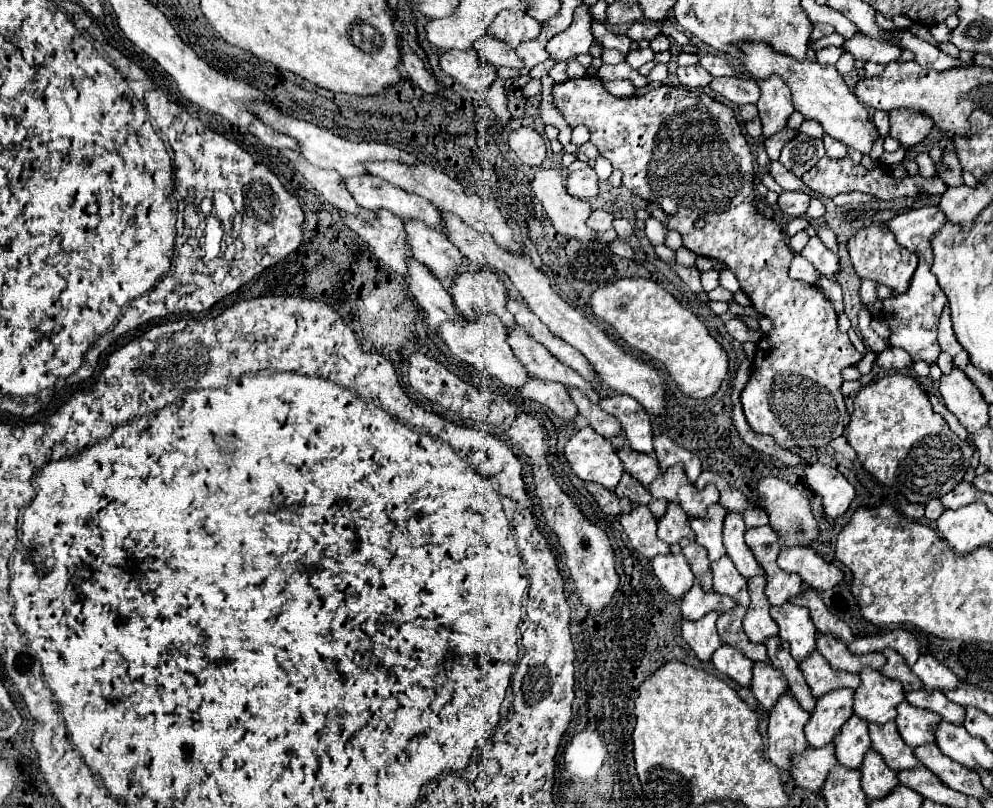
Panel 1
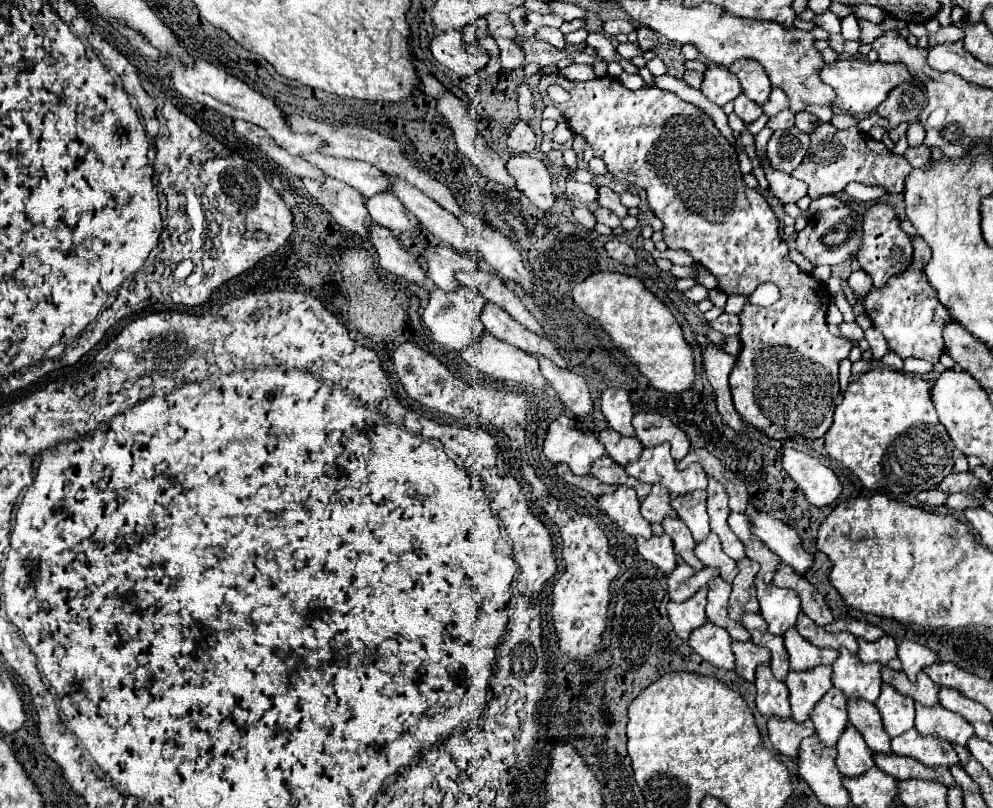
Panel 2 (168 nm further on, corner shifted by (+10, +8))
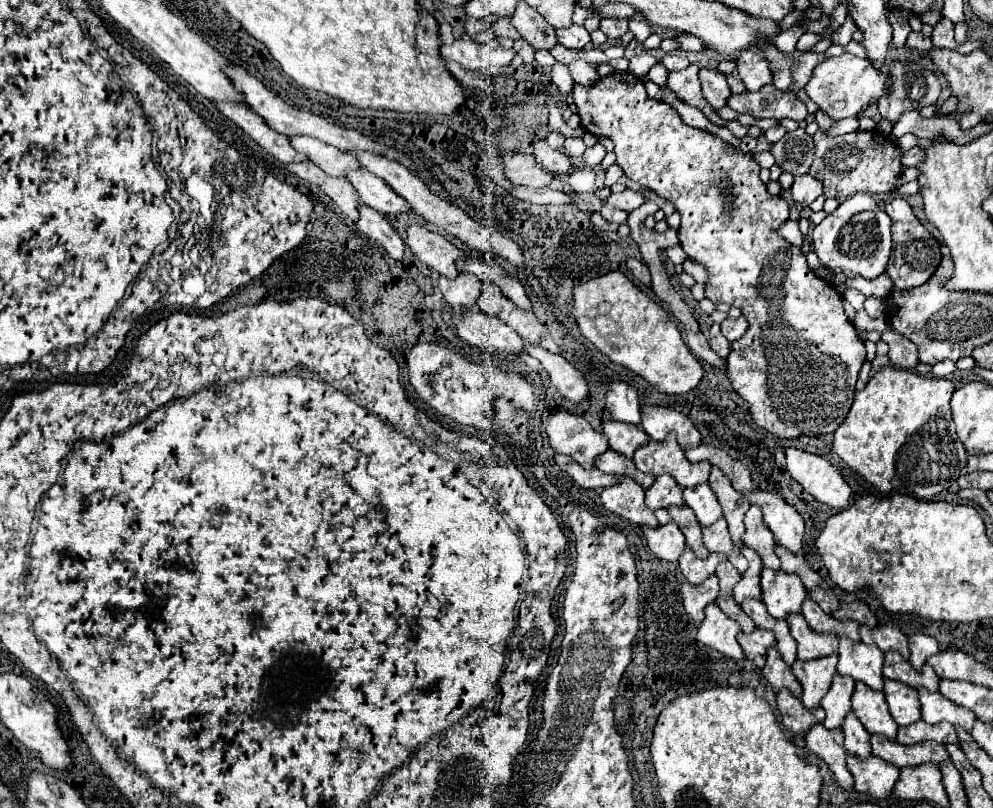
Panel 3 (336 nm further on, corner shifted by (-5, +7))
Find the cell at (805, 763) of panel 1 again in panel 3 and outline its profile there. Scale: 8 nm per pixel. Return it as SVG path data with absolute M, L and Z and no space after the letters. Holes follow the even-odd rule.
M781 690L777 694L777 706L783 718L783 726L795 736L805 736L811 726L823 724L825 720L823 708L813 712L807 710L799 698L793 698L793 694L789 694L789 690Z

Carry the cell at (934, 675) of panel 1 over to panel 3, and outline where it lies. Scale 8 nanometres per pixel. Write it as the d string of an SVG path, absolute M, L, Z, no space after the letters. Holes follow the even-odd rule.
M913 634L913 636L909 636L909 652L911 652L911 658L909 658L911 666L921 672L927 658L933 654L939 654L941 650L939 650L939 644L935 638L925 636L925 634Z

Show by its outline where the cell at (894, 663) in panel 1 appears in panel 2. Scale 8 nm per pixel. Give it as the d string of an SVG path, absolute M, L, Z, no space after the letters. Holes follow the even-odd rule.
M888 635L880 637L880 641L864 641L864 639L858 639L858 657L864 663L878 661L878 663L894 669L894 671L900 671L902 669L900 659L896 655L896 643Z

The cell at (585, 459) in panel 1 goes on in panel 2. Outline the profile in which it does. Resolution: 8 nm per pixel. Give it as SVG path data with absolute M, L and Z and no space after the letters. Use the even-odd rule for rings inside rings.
M566 415L556 417L548 425L542 449L548 461L566 463L576 475L588 475L592 463L606 453L594 433L578 429Z

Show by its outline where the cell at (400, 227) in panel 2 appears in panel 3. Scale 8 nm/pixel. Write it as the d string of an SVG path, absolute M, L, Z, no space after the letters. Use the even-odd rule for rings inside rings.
M355 170L355 172L347 174L347 178L355 186L361 202L367 204L369 208L377 210L383 216L393 218L397 214L409 214L413 210L409 206L409 202L399 198L399 194L395 194L381 178L377 178L375 174L371 174L367 170Z

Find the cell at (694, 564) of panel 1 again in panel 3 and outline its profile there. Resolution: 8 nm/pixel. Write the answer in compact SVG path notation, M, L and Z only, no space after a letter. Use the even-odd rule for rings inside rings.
M683 506L683 508L669 508L669 514L671 514L673 520L679 524L681 532L683 532L685 538L687 538L687 546L695 552L695 556L701 558L701 560L707 558L709 552L707 552L707 548L703 546L703 532L701 532L701 526L699 526L693 510L687 508L687 506Z

